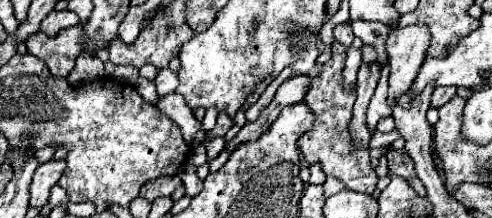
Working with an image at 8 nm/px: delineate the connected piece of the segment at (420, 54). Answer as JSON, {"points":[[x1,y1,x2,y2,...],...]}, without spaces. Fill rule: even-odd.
{"points":[[422,25,396,27,388,35,386,51,390,57,390,93,388,105,392,105,392,95,396,91,408,91,412,79,424,63,424,55,430,45,430,31]]}

